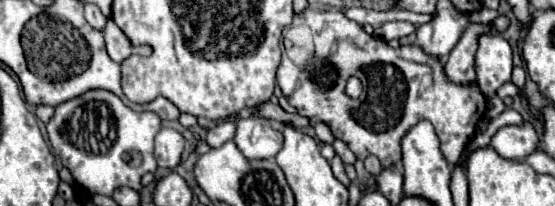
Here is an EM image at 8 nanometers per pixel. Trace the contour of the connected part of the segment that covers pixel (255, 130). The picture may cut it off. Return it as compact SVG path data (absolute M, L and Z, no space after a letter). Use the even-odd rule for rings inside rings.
M250 116L236 124L234 142L248 160L254 158L262 160L262 158L274 158L282 150L284 136L270 120Z

